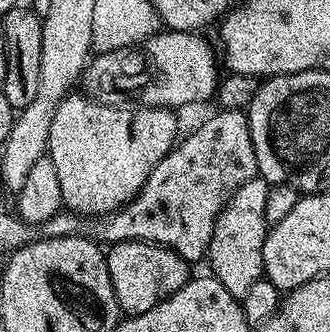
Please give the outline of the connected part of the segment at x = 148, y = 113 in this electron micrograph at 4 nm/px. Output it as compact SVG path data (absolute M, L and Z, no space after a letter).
M69 92L58 104L56 115L50 124L47 157L54 160L54 168L58 171L58 184L62 188L65 211L93 219L101 214L114 212L119 206L125 206L140 193L150 172L154 172L156 165L176 145L176 118L169 107L124 105L97 102L83 92Z

